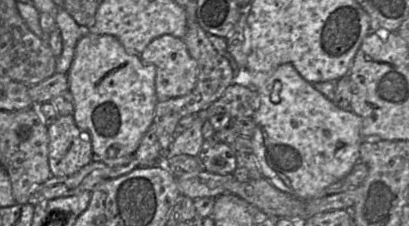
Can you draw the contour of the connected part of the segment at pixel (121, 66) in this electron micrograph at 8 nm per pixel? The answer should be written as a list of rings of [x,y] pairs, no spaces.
[[[86,32],[77,42],[72,65],[67,72],[68,89],[74,98],[73,116],[81,131],[89,134],[94,160],[109,159],[108,150],[115,147],[117,157],[132,155],[153,123],[158,102],[155,92],[156,67],[129,53],[113,35]]]

